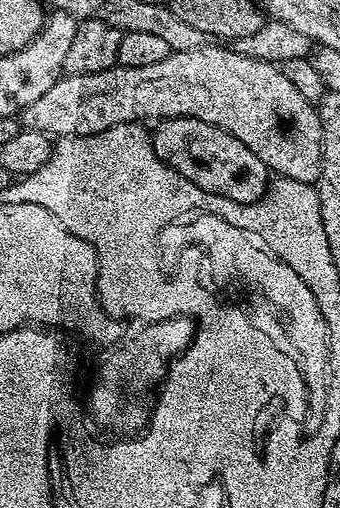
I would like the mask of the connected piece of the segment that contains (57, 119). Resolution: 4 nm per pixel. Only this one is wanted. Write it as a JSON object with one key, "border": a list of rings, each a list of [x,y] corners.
{"border":[[[210,45],[186,51],[170,51],[163,61],[156,65],[143,65],[143,69],[112,67],[103,73],[86,75],[65,75],[39,101],[23,109],[19,116],[22,128],[42,131],[50,137],[67,135],[94,135],[103,133],[115,125],[139,123],[162,119],[198,119],[207,121],[231,137],[239,137],[259,161],[269,166],[274,176],[316,184],[321,171],[323,145],[321,144],[321,121],[318,108],[299,94],[299,89],[283,77],[280,66],[267,61],[252,59],[235,53],[225,45]]]}

